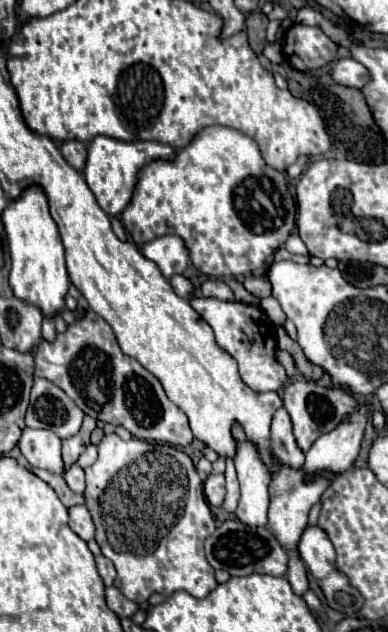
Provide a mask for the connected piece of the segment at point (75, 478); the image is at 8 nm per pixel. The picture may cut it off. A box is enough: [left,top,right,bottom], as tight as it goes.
[65,466,85,492]

